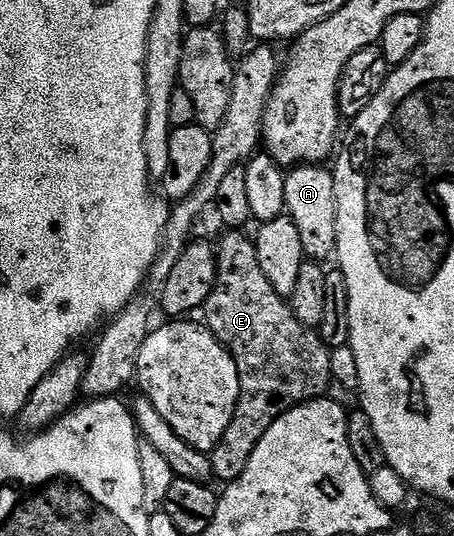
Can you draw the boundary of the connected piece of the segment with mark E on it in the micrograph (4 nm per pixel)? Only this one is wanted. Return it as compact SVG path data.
M224 234L220 240L220 248L216 252L216 284L202 309L203 323L220 339L220 343L227 348L236 360L240 375L240 397L238 406L234 410L234 418L222 434L218 446L211 450L212 474L218 481L224 480L225 485L233 484L246 470L246 462L250 454L258 446L258 442L270 430L270 426L283 412L288 412L295 404L303 404L305 400L319 400L325 395L334 381L330 370L332 353L324 345L324 341L313 329L302 326L298 318L294 318L291 303L270 286L266 274L262 274L262 266L258 266L256 245L244 234Z

